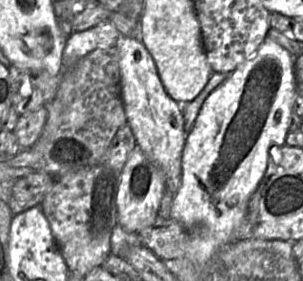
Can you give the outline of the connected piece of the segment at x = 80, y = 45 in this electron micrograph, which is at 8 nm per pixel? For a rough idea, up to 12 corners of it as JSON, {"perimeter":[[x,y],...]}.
{"perimeter":[[110,20],[72,32],[63,72],[89,52],[115,45],[121,36]]}

